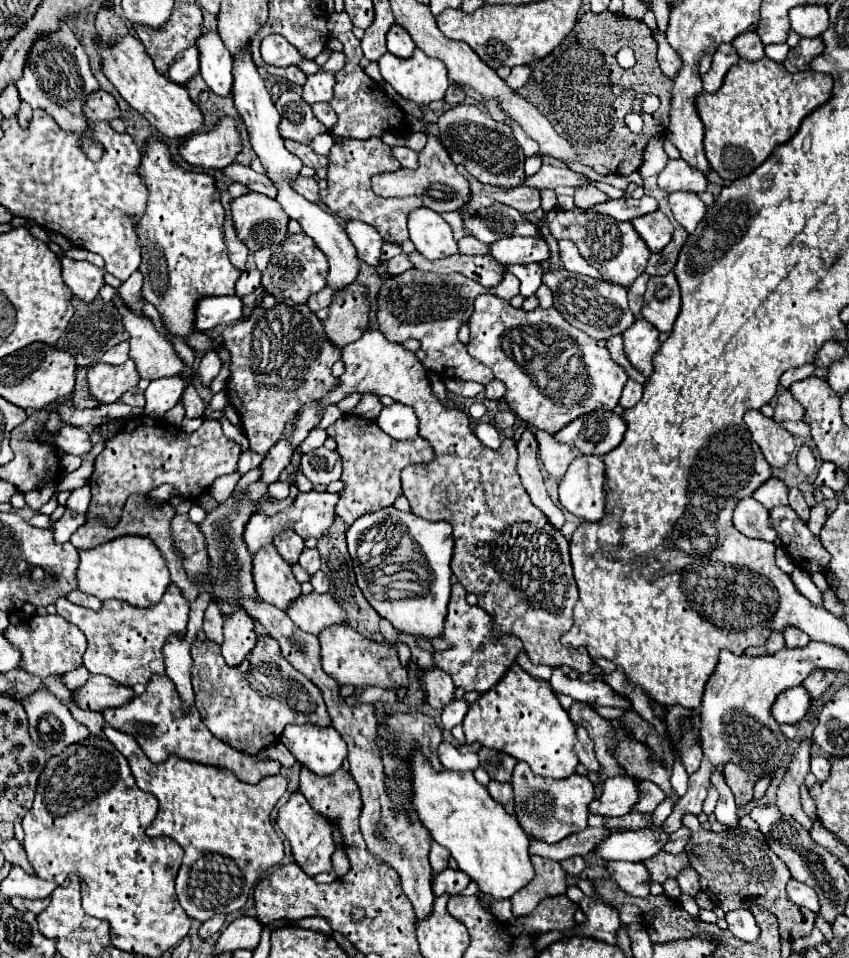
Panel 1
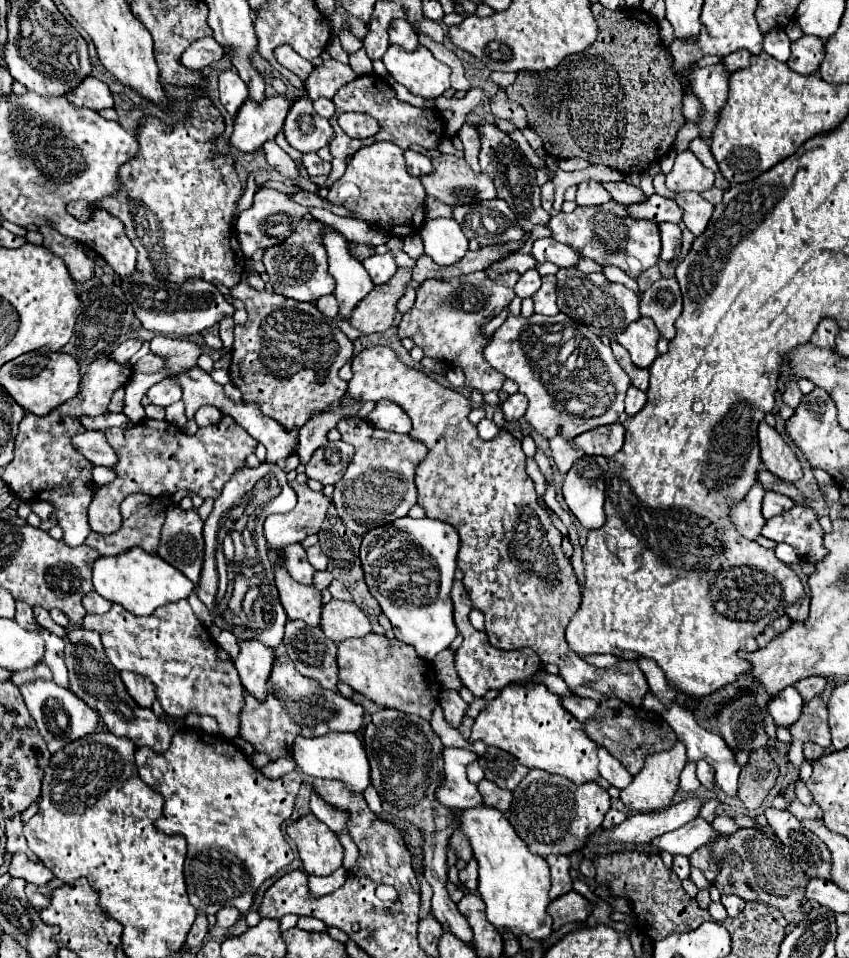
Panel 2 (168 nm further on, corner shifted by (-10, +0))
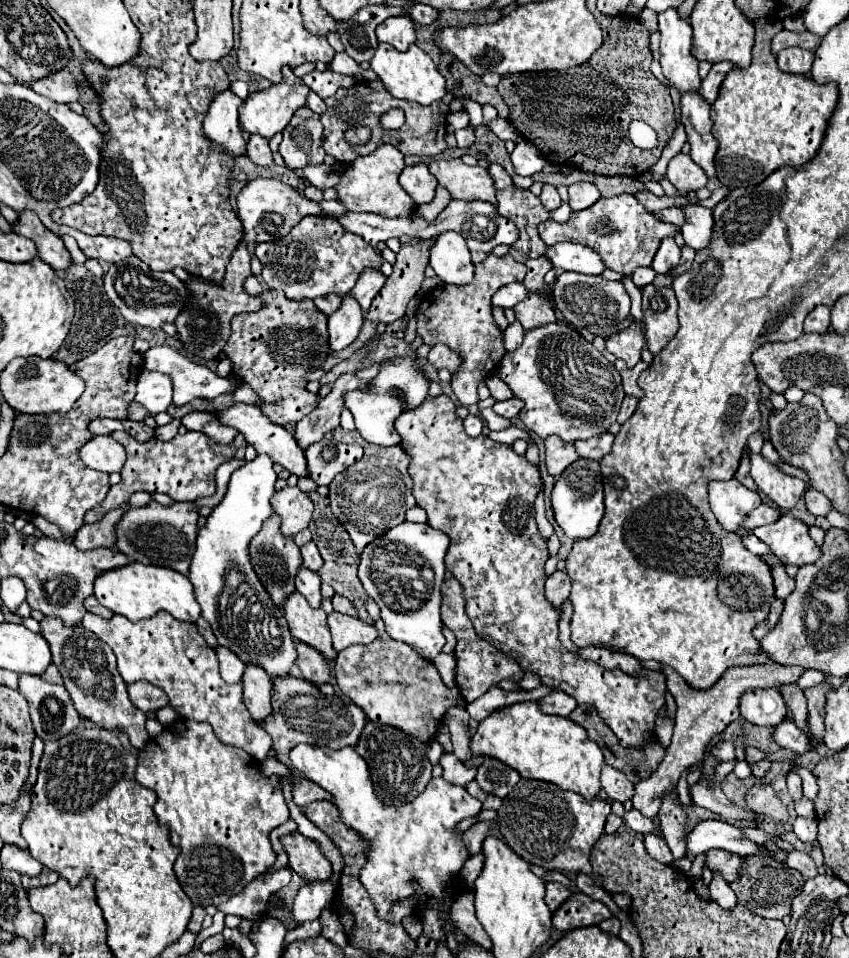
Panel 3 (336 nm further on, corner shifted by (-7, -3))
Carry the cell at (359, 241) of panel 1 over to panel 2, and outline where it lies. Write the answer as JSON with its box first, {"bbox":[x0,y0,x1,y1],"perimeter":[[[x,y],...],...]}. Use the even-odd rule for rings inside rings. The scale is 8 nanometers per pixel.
{"bbox":[364,254,396,284],"perimeter":[[[372,254],[368,256],[364,262],[364,268],[368,270],[370,278],[374,284],[384,284],[390,280],[390,276],[394,276],[396,272],[396,262],[390,254]]]}

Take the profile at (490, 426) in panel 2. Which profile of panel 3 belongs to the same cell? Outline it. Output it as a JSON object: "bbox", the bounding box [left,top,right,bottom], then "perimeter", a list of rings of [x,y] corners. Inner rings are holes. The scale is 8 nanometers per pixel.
{"bbox":[463,415,483,437],"perimeter":[[[467,415],[467,417],[463,419],[463,423],[465,423],[465,433],[467,433],[469,437],[481,435],[481,429],[483,429],[481,417],[477,417],[477,415]]]}

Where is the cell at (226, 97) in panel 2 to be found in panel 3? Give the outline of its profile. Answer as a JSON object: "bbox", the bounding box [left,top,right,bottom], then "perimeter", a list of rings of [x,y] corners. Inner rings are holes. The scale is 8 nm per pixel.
{"bbox":[203,89,247,157],"perimeter":[[[227,89],[213,99],[203,121],[203,133],[211,141],[211,145],[217,151],[223,151],[233,157],[241,157],[247,151],[237,119],[241,103],[243,101]]]}

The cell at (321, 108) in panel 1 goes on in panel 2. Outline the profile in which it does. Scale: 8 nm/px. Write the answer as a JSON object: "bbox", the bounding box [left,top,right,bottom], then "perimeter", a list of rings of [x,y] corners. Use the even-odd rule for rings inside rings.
{"bbox":[314,98,334,118],"perimeter":[[[320,98],[314,102],[314,110],[324,116],[324,118],[332,118],[334,116],[334,102],[332,100],[326,100],[326,98]]]}

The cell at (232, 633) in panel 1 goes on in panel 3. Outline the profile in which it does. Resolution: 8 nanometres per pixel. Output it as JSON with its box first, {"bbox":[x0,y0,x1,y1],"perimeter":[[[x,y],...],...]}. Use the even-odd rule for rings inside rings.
{"bbox":[243,665,273,723],"perimeter":[[[247,665],[245,675],[243,675],[243,699],[245,705],[251,713],[251,717],[261,723],[271,715],[271,689],[273,683],[269,675],[257,667],[257,665]]]}

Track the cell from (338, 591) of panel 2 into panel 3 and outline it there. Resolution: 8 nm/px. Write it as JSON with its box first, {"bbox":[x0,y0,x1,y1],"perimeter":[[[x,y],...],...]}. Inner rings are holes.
{"bbox":[333,595,357,617],"perimeter":[[[335,595],[335,597],[333,597],[333,609],[339,611],[339,613],[345,613],[345,615],[357,617],[357,611],[355,611],[355,607],[351,605],[351,601],[345,599],[345,597],[341,597],[341,595]]]}

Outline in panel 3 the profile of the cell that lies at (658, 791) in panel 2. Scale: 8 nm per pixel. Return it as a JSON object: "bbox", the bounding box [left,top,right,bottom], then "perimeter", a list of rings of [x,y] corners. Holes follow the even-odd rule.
{"bbox":[633,663,803,819],"perimeter":[[[763,663],[763,665],[743,665],[743,667],[733,667],[727,669],[721,679],[715,683],[715,687],[709,687],[707,691],[693,689],[683,677],[677,675],[677,671],[671,671],[671,667],[663,667],[667,675],[667,689],[677,701],[677,715],[675,715],[675,729],[673,729],[673,739],[671,745],[665,753],[665,759],[661,761],[659,769],[649,777],[643,779],[635,785],[635,795],[633,795],[633,807],[641,811],[645,817],[653,819],[659,811],[661,799],[671,791],[673,785],[677,785],[677,779],[683,769],[691,767],[697,763],[697,759],[703,757],[705,745],[713,735],[723,733],[723,729],[739,719],[739,697],[749,691],[749,689],[771,689],[771,687],[781,687],[789,683],[797,683],[797,679],[803,675],[801,667],[783,667],[777,663]]]}

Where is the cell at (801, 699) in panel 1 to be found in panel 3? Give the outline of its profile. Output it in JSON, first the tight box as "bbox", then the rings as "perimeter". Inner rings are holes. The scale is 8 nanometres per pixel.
{"bbox":[739,689,787,727],"perimeter":[[[759,689],[759,691],[747,691],[747,695],[741,695],[739,713],[745,721],[753,725],[775,727],[785,719],[787,707],[777,689]]]}

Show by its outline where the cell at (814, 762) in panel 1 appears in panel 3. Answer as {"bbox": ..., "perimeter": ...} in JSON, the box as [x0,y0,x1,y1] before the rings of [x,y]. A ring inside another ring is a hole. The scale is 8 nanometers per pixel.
{"bbox":[771,717,811,755],"perimeter":[[[787,717],[783,719],[781,725],[777,725],[777,727],[773,729],[771,739],[773,739],[779,747],[787,747],[787,749],[791,749],[791,751],[795,751],[795,753],[799,753],[799,755],[805,755],[805,753],[811,749],[805,733],[803,733],[801,729],[797,729],[795,723],[793,723],[791,719],[787,719]]]}

